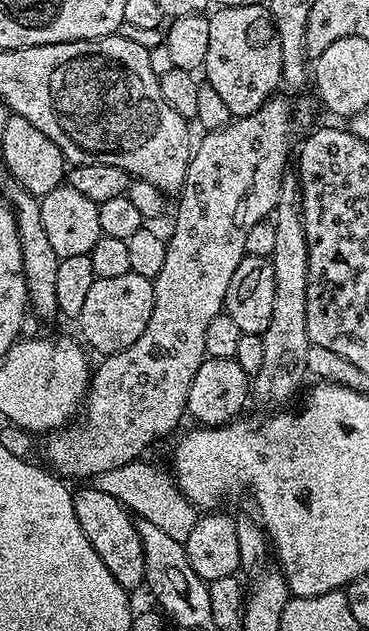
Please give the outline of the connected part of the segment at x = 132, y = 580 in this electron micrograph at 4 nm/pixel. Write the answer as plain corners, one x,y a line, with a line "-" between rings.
91,486
73,492
73,506
75,518
79,518
79,530
87,534
87,542
95,546
95,554
99,554
99,558
103,558
103,562
113,571
119,586
126,590
138,587
145,577
145,559
141,557
143,546
129,509
111,494
103,494
103,490
95,490

